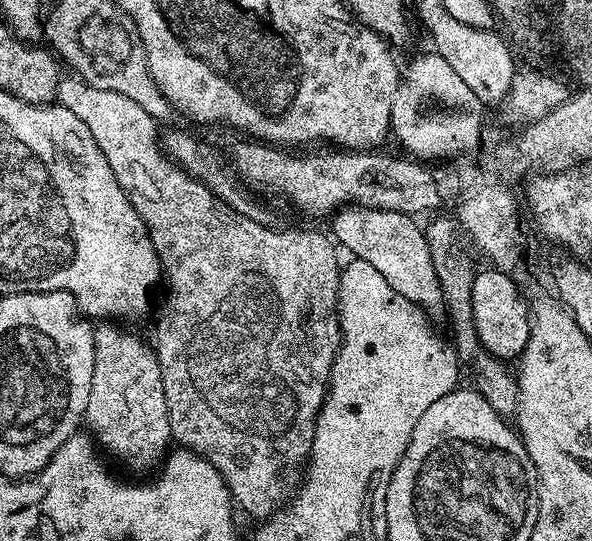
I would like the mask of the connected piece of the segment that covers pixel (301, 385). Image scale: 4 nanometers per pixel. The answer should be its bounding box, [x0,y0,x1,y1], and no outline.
[57,75,340,519]

